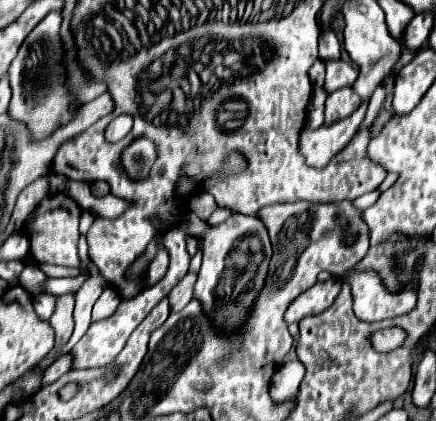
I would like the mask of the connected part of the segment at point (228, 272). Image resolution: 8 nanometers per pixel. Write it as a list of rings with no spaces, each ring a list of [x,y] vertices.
[[[192,211],[183,215],[181,225],[187,233],[199,235],[203,243],[203,265],[197,275],[193,297],[201,303],[203,313],[215,327],[215,333],[223,339],[235,339],[239,329],[251,317],[251,307],[255,305],[255,299],[267,279],[273,255],[267,227],[259,221],[259,217],[247,215],[233,215],[221,225],[211,227]]]

